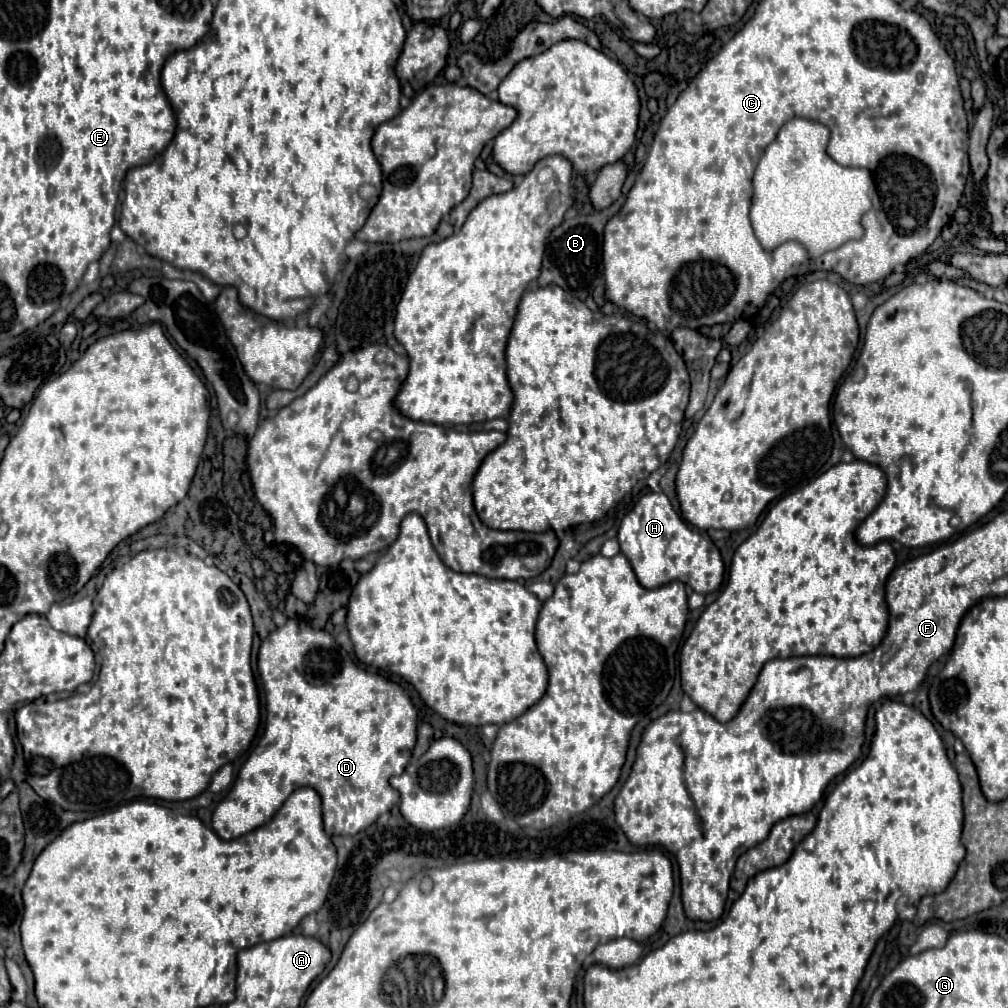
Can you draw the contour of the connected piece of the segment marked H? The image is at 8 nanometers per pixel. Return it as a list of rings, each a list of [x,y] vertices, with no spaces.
[[[644,494],[624,516],[618,530],[618,542],[622,554],[630,560],[634,574],[644,588],[660,588],[678,580],[698,594],[708,594],[718,590],[724,580],[720,550],[676,514],[666,494]]]

